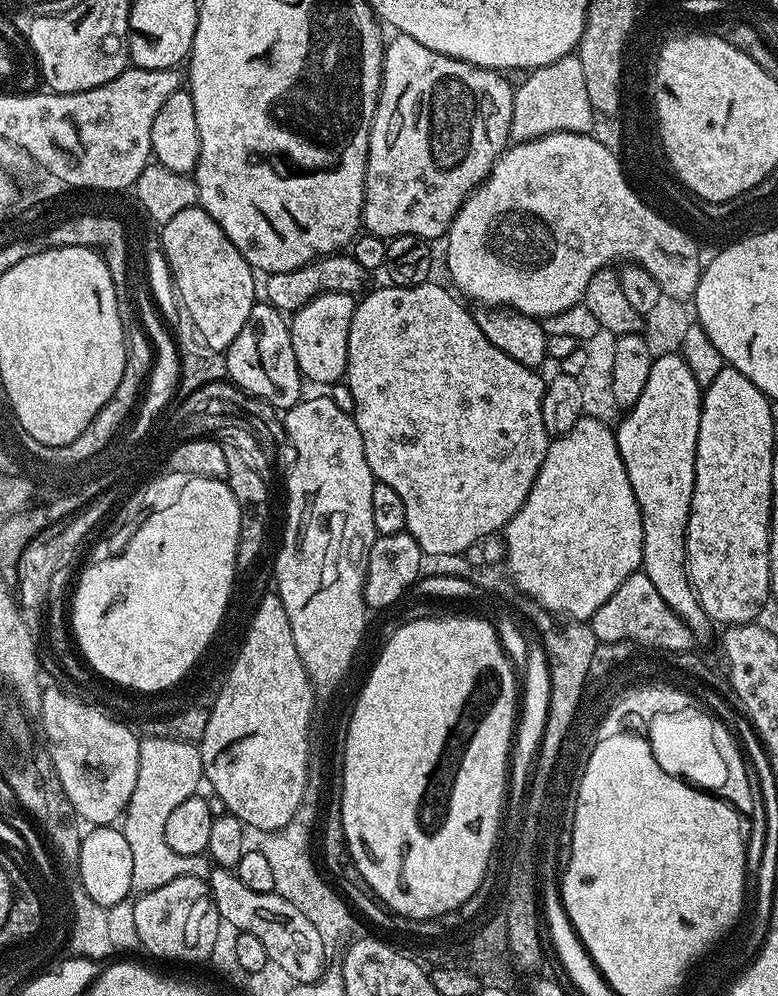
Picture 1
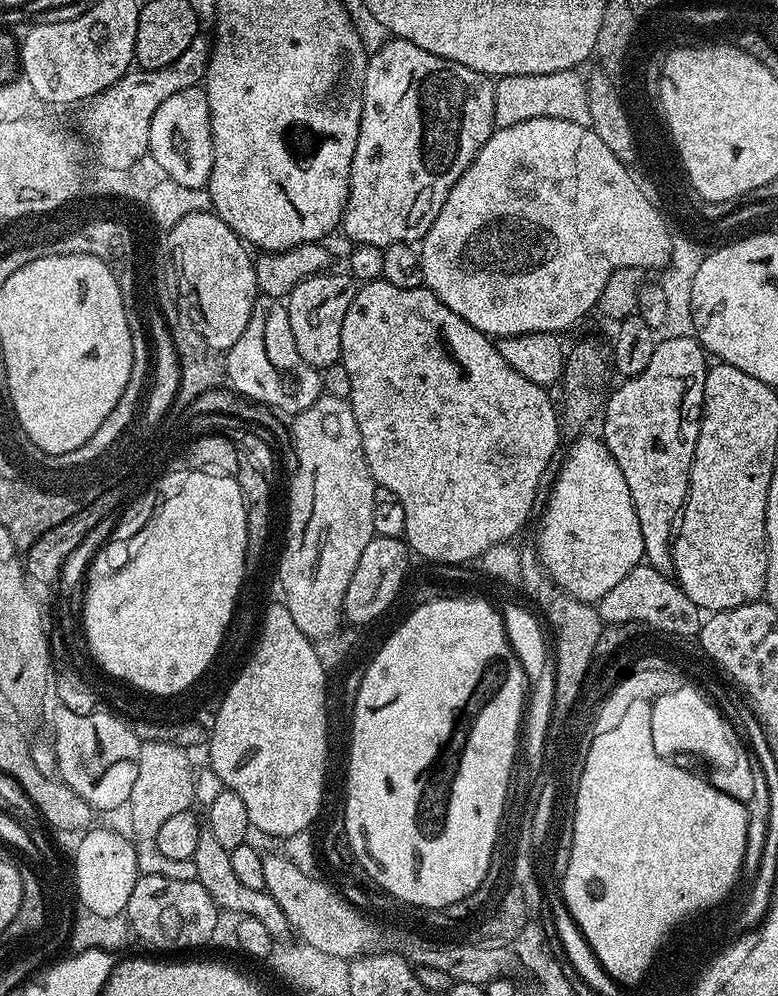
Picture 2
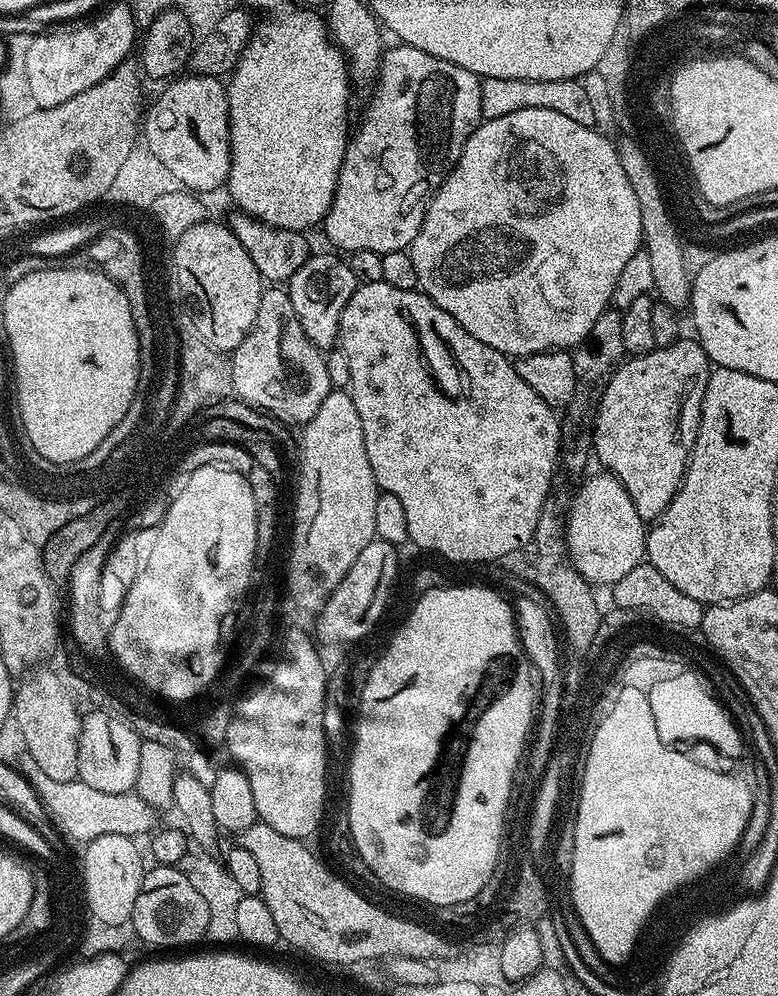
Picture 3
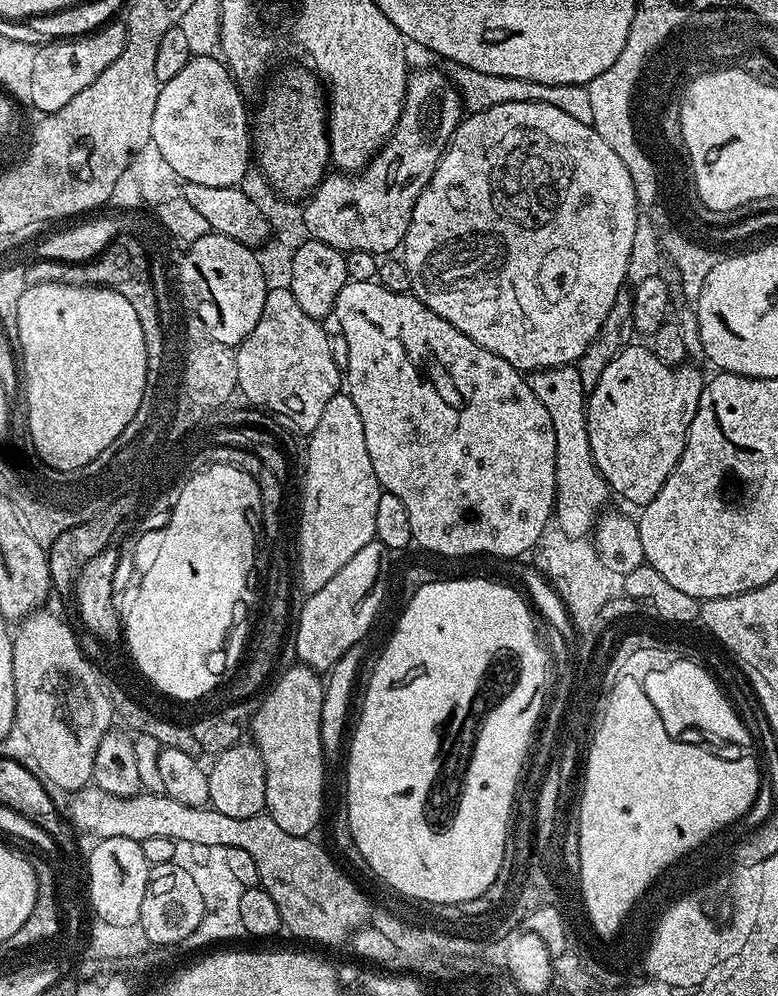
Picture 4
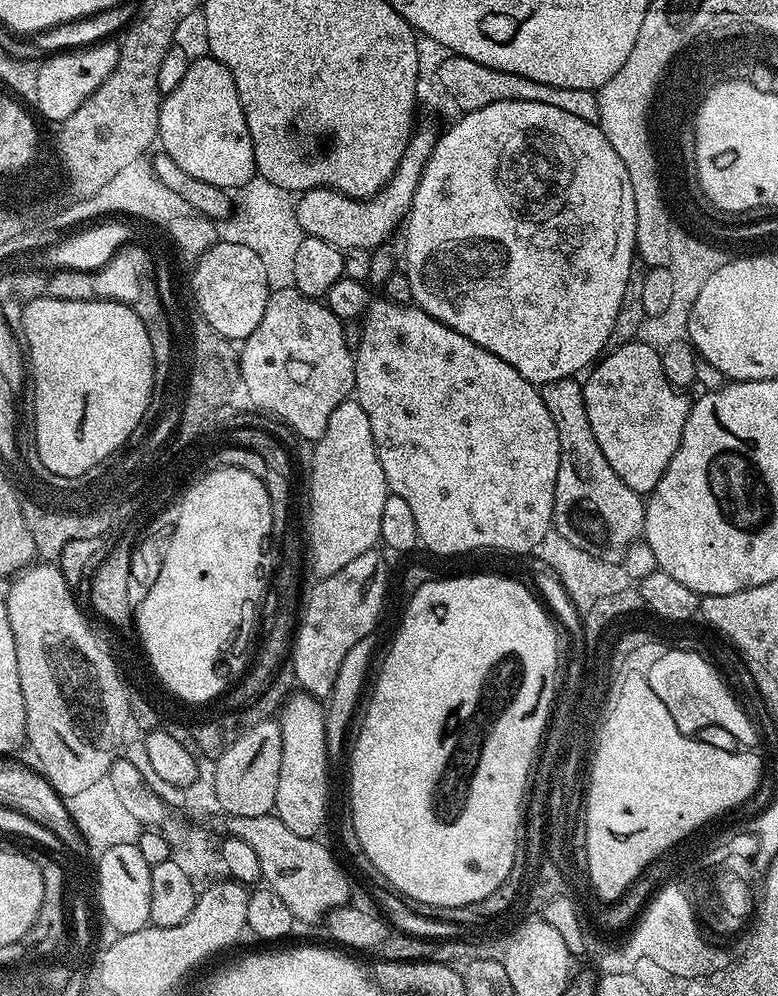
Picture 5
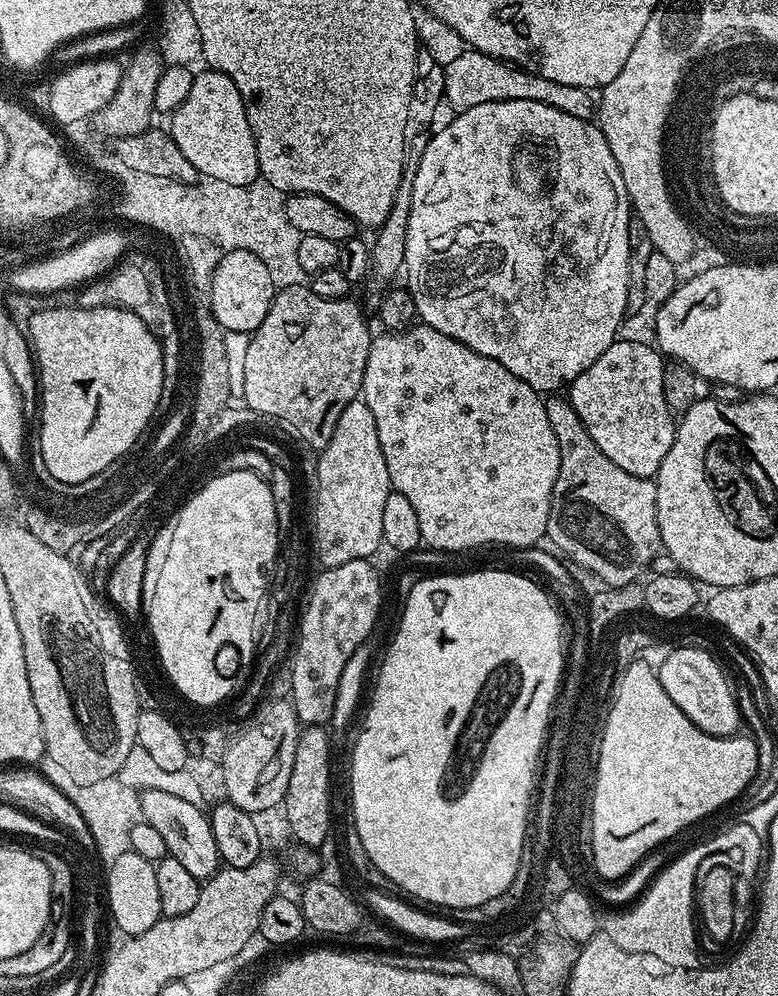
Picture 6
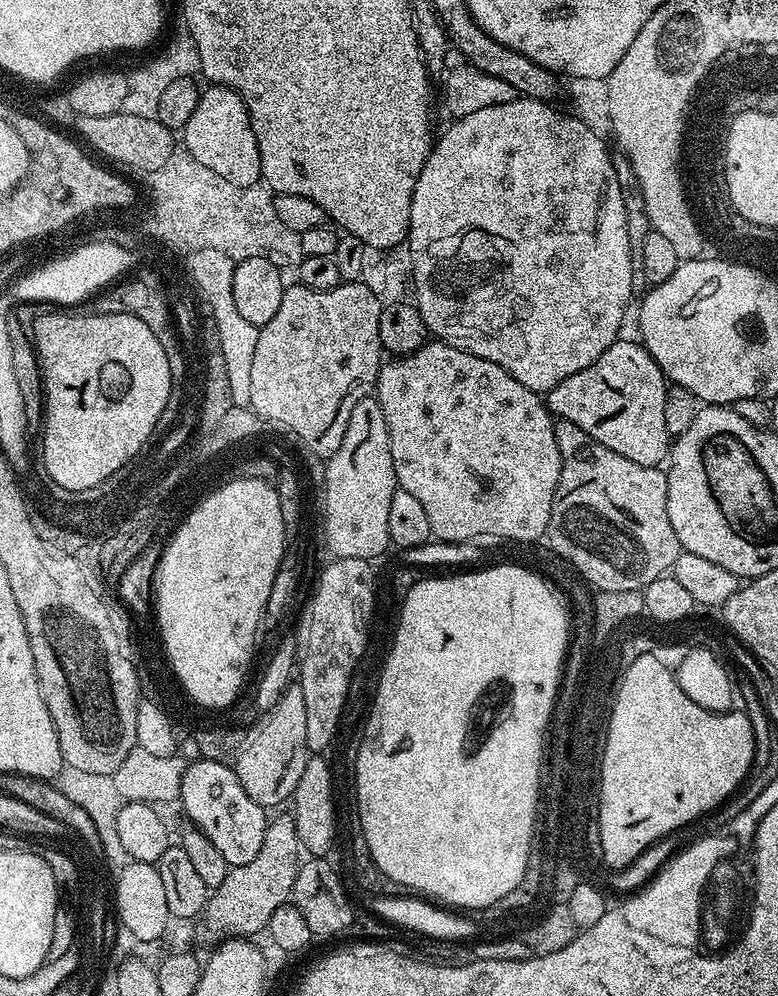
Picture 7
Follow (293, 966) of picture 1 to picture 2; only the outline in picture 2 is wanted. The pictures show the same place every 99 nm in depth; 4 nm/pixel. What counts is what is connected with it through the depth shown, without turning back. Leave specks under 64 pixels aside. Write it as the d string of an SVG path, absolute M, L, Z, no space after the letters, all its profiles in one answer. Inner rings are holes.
M208 828L201 829L193 860L197 870L196 879L210 894L219 909L259 918L259 921L270 931L273 941L280 942L280 940L288 939L289 936L291 938L292 929L289 926L289 920L286 918L286 914L283 914L282 908L274 901L273 896L265 890L256 891L251 890L248 886L243 886L235 876L234 870L231 869L229 851L223 848L220 842L217 842L214 834Z

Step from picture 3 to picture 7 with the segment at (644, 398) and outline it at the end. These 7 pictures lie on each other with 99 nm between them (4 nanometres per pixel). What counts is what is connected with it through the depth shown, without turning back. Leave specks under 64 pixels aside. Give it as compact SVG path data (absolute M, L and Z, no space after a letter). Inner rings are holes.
M616 339L593 364L586 366L586 370L570 374L570 378L551 388L546 393L546 403L553 417L574 422L578 430L586 430L586 434L590 434L594 442L602 442L606 450L614 450L614 454L622 454L622 458L630 458L630 462L638 462L638 466L654 468L663 465L670 455L670 437L666 430L668 390L664 371L658 366L658 362L654 362L643 343Z

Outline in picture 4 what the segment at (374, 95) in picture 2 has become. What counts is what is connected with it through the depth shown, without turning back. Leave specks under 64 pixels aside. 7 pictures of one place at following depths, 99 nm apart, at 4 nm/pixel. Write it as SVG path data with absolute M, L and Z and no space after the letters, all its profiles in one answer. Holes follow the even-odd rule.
M432 68L413 71L408 78L398 126L380 153L358 173L325 175L303 201L305 233L345 254L354 250L395 253L392 251L403 245L414 202L418 202L422 190L440 165L461 119L460 95L447 75Z

